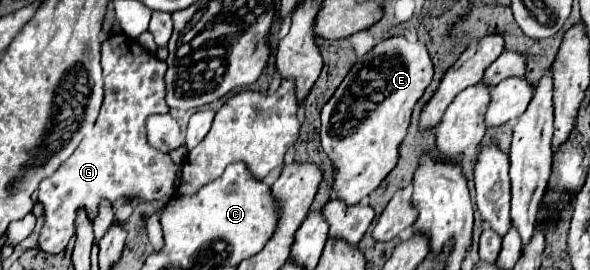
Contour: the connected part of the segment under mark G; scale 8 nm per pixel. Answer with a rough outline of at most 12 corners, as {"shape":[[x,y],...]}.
{"shape":[[136,38],[102,42],[104,104],[40,182],[38,250],[64,252],[76,214],[164,200],[180,168],[146,142],[168,114],[166,64]]}

